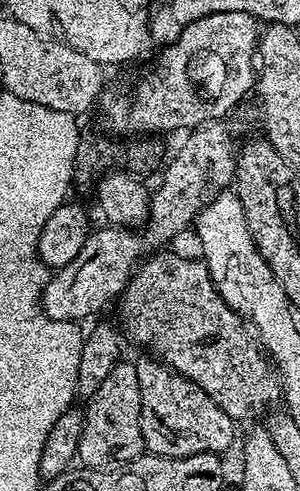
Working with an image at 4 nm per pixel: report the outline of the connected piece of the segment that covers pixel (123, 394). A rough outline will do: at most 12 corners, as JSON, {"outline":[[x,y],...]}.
{"outline":[[121,360],[83,407],[79,461],[145,453],[136,362]]}

